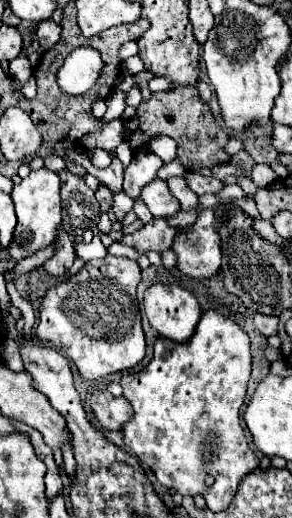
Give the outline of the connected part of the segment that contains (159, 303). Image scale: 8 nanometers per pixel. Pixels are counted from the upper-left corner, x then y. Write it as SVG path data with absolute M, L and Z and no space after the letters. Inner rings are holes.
M176 284L150 286L144 296L144 312L162 338L180 344L194 334L202 314L198 300Z

